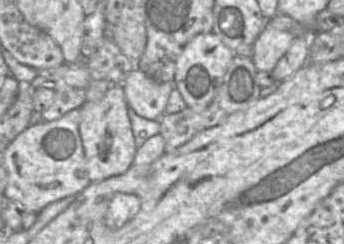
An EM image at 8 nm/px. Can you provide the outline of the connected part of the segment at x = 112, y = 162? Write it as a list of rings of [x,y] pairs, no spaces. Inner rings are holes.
[[[121,83],[112,85],[103,98],[94,102],[85,102],[82,108],[79,134],[82,140],[89,180],[99,182],[112,176],[125,173],[134,162],[137,151],[131,121],[128,115],[129,106]]]

